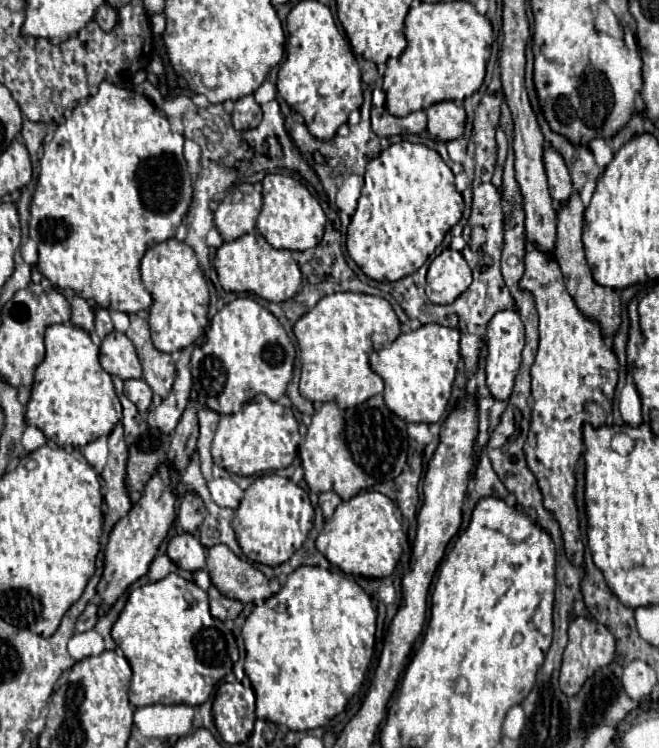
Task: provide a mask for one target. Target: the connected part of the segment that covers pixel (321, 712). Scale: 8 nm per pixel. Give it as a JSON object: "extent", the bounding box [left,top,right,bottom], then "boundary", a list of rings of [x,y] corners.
{"extent":[241,569,375,731],"boundary":[[[295,569],[277,595],[255,605],[241,631],[245,637],[245,675],[253,685],[256,717],[287,725],[291,731],[309,731],[339,715],[365,679],[375,647],[375,619],[371,597],[341,571]]]}

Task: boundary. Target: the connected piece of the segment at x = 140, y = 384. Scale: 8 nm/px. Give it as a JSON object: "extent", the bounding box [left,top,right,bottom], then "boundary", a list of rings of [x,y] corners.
{"extent":[125,379,153,413],"boundary":[[[127,379],[125,381],[125,395],[129,401],[133,401],[137,405],[139,413],[147,413],[151,399],[153,399],[153,391],[143,379]]]}

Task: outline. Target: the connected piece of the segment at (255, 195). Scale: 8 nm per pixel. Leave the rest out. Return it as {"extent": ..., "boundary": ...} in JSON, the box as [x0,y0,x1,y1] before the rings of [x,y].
{"extent":[215,183,261,241],"boundary":[[[239,183],[215,211],[215,227],[219,229],[223,241],[235,241],[245,233],[253,233],[259,211],[261,192],[252,184]]]}

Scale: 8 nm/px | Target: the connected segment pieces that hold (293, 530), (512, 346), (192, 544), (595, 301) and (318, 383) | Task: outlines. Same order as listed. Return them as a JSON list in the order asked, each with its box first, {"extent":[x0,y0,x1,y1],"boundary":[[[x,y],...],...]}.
[{"extent":[233,473,313,567],"boundary":[[[275,473],[263,475],[249,485],[233,517],[235,535],[247,559],[255,563],[259,561],[269,567],[277,567],[289,561],[291,555],[307,539],[311,527],[313,527],[313,507],[307,493],[301,487],[297,487],[291,479],[279,477]]]},{"extent":[487,309,525,401],"boundary":[[[507,309],[507,311],[499,311],[491,323],[487,325],[487,347],[489,347],[489,355],[487,355],[487,389],[491,393],[493,399],[499,401],[507,401],[511,391],[513,391],[513,381],[517,375],[517,369],[521,365],[521,351],[523,351],[523,343],[525,343],[525,333],[523,333],[523,323],[517,315],[517,311]]]},{"extent":[167,533,205,573],"boundary":[[[191,533],[175,535],[167,545],[167,555],[179,569],[185,569],[189,573],[205,569],[205,549]]]},{"extent":[555,193,621,339],"boundary":[[[573,193],[569,203],[565,207],[559,209],[557,213],[557,247],[555,247],[555,259],[563,271],[563,279],[565,279],[565,287],[567,287],[567,293],[573,297],[575,305],[579,307],[579,311],[599,323],[601,327],[601,335],[605,339],[613,337],[621,325],[621,301],[619,301],[619,295],[613,291],[613,289],[607,289],[607,287],[601,287],[593,281],[591,277],[591,269],[587,267],[587,261],[585,261],[585,253],[583,253],[583,241],[581,241],[581,235],[583,235],[583,203],[579,199],[579,193]]]},{"extent":[293,293,401,409],"boundary":[[[333,293],[323,297],[309,313],[293,325],[301,349],[301,383],[299,391],[309,401],[333,401],[341,409],[365,403],[383,391],[383,379],[371,371],[369,355],[375,351],[375,339],[393,341],[401,329],[393,307],[383,297]]]}]

